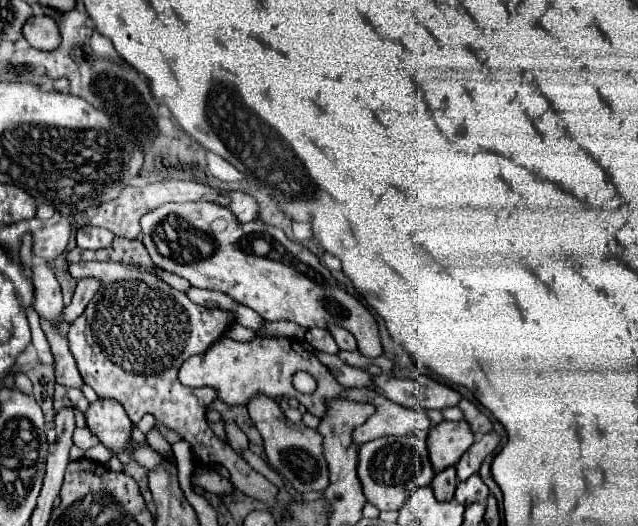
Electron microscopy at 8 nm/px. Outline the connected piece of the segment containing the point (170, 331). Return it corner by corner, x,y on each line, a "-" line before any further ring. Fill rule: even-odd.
78,262
74,272
74,278
96,276
102,280
100,290
84,314
70,324
66,336
84,382
102,400
118,400
134,424
144,414
152,414
162,426
190,442
198,468
224,466
230,470
232,482
246,488
246,496
272,506
278,488
252,470
206,422
206,408
216,400
215,390
206,386
186,388
176,376
184,360
194,354
204,354
210,344
226,336
234,324
234,312
202,308
160,278
146,272
132,272
116,262

